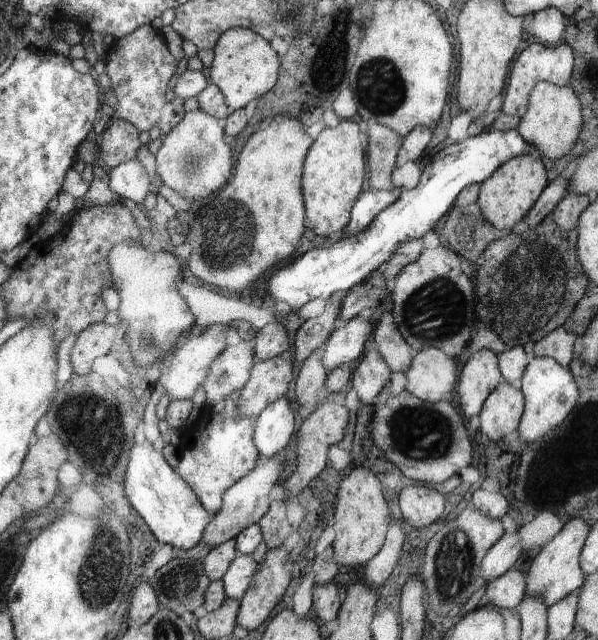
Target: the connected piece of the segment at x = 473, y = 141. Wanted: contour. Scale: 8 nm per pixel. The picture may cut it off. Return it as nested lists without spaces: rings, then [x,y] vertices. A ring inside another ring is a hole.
[[[487,129],[477,137],[469,137],[457,145],[439,151],[433,161],[425,167],[421,183],[413,191],[401,187],[393,189],[367,189],[361,201],[353,207],[353,221],[349,223],[347,235],[327,249],[313,247],[299,255],[295,263],[277,271],[263,289],[269,289],[275,301],[285,301],[295,313],[313,299],[327,301],[333,293],[349,293],[357,289],[363,281],[369,281],[373,273],[379,273],[397,249],[409,241],[423,239],[435,223],[457,205],[457,197],[471,185],[481,185],[489,181],[509,159],[529,155],[529,143],[521,139],[517,129],[493,131]]]

